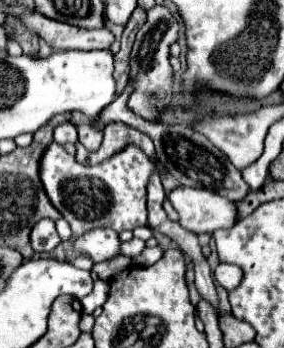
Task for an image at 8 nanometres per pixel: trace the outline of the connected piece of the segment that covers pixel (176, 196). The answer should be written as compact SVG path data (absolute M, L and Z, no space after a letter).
M181 187L171 191L169 201L179 215L179 224L193 233L231 229L237 223L235 203L219 197L217 193Z

